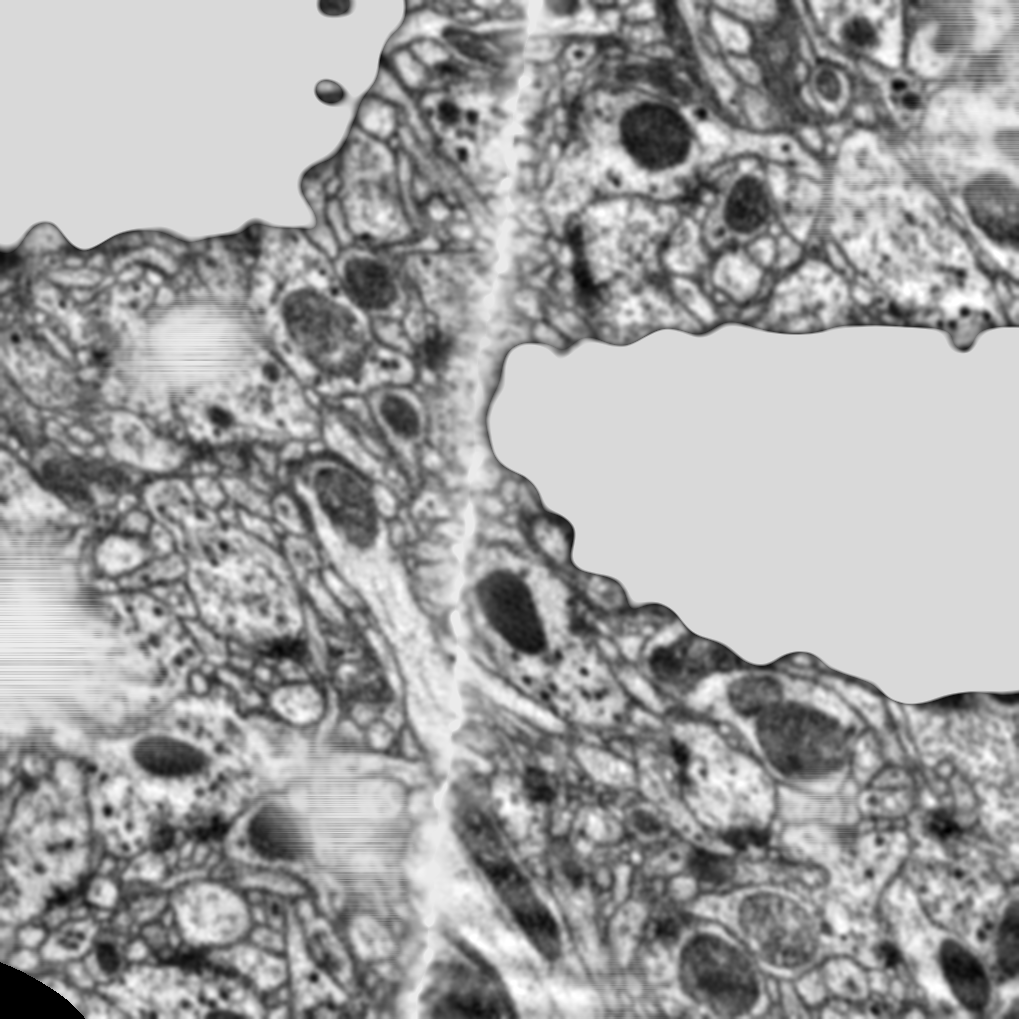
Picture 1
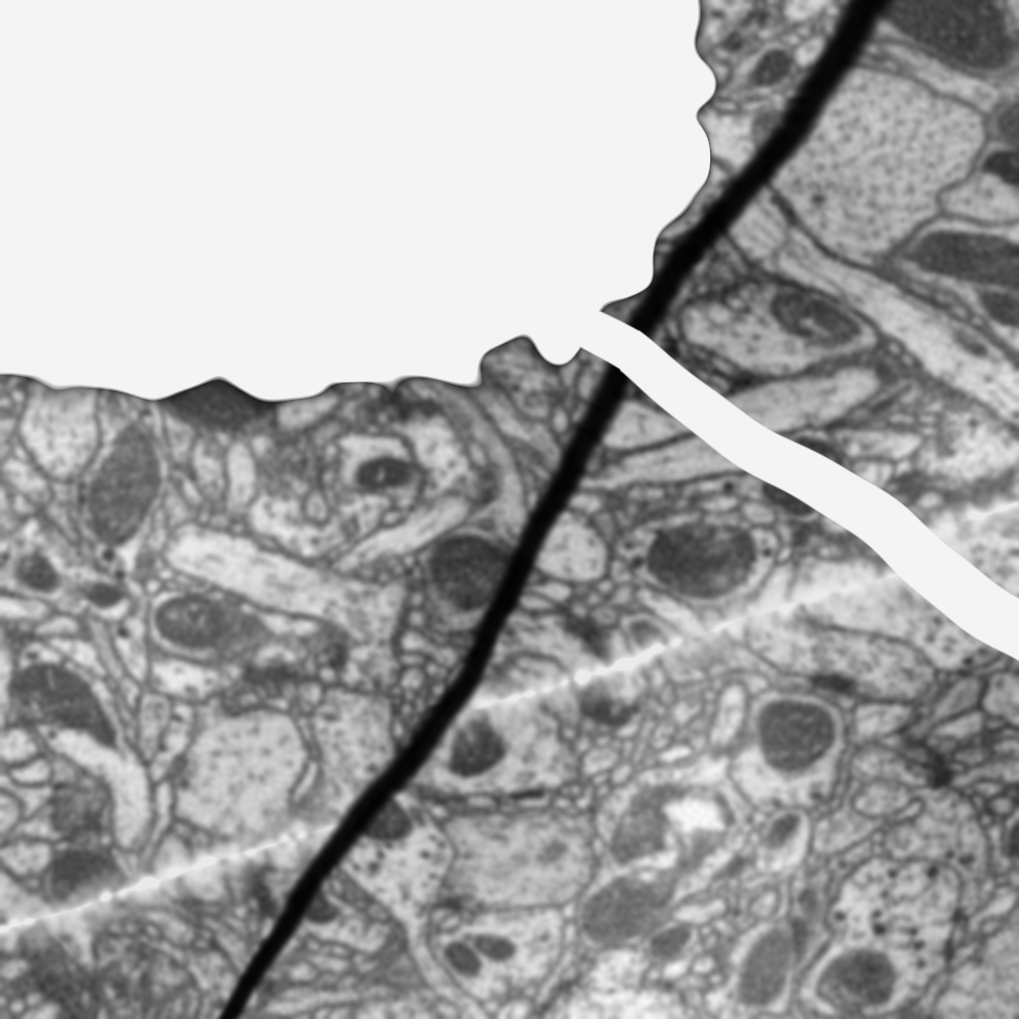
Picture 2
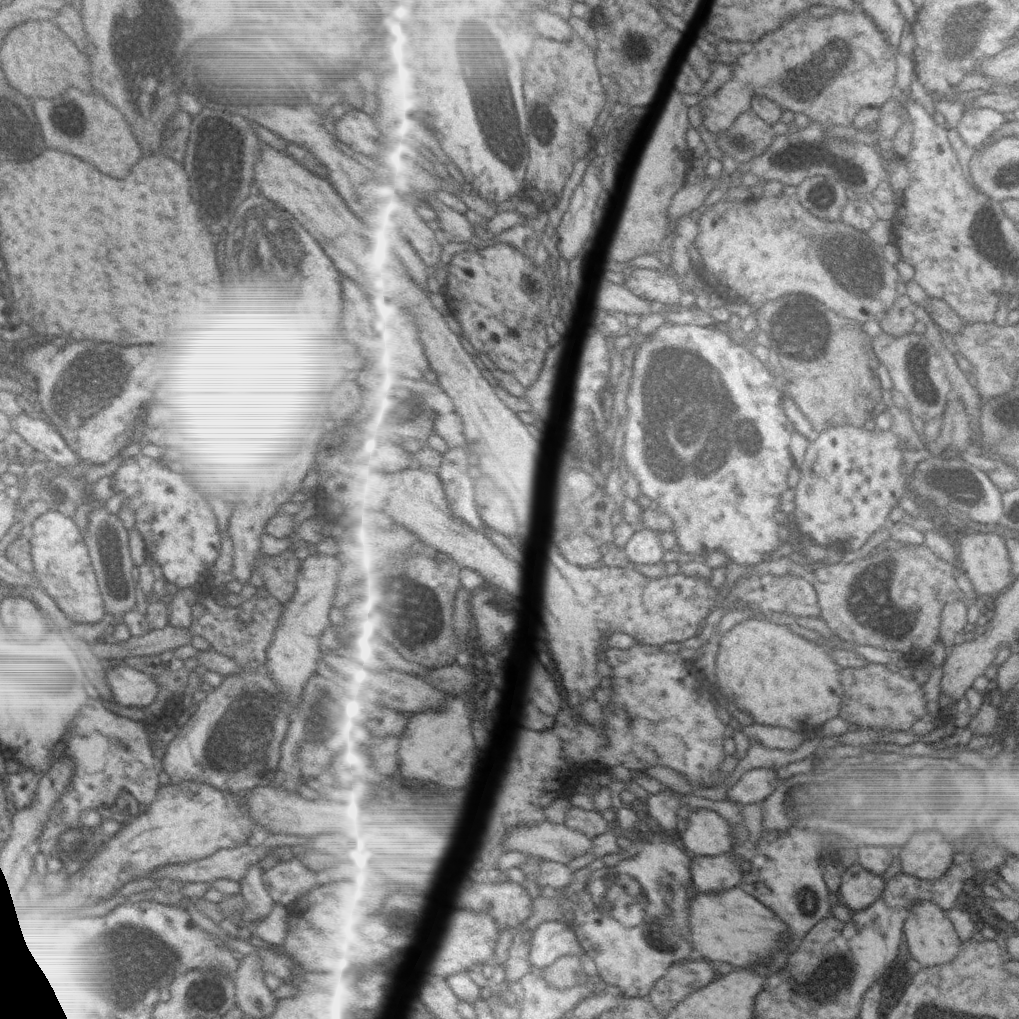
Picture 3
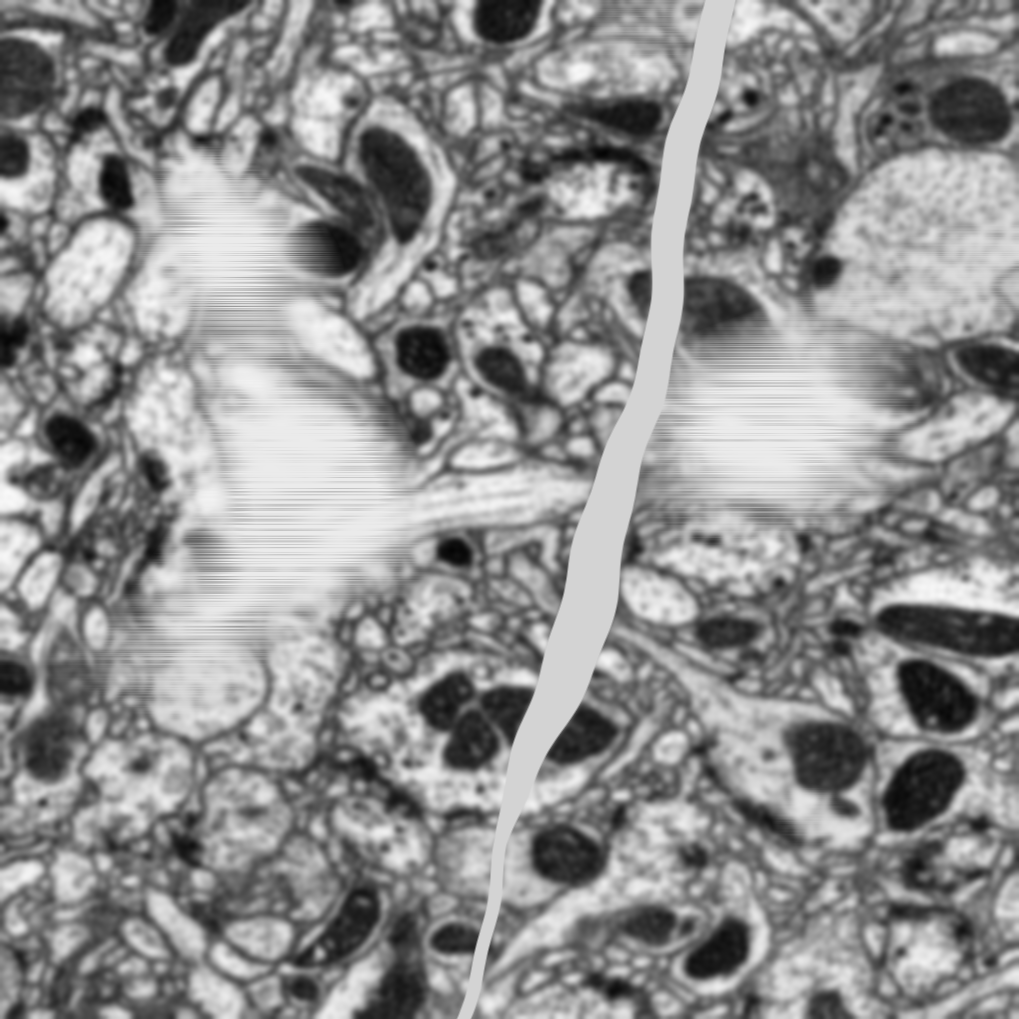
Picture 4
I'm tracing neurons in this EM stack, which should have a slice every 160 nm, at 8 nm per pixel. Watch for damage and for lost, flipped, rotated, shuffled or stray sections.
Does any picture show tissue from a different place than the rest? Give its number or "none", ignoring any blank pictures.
1

